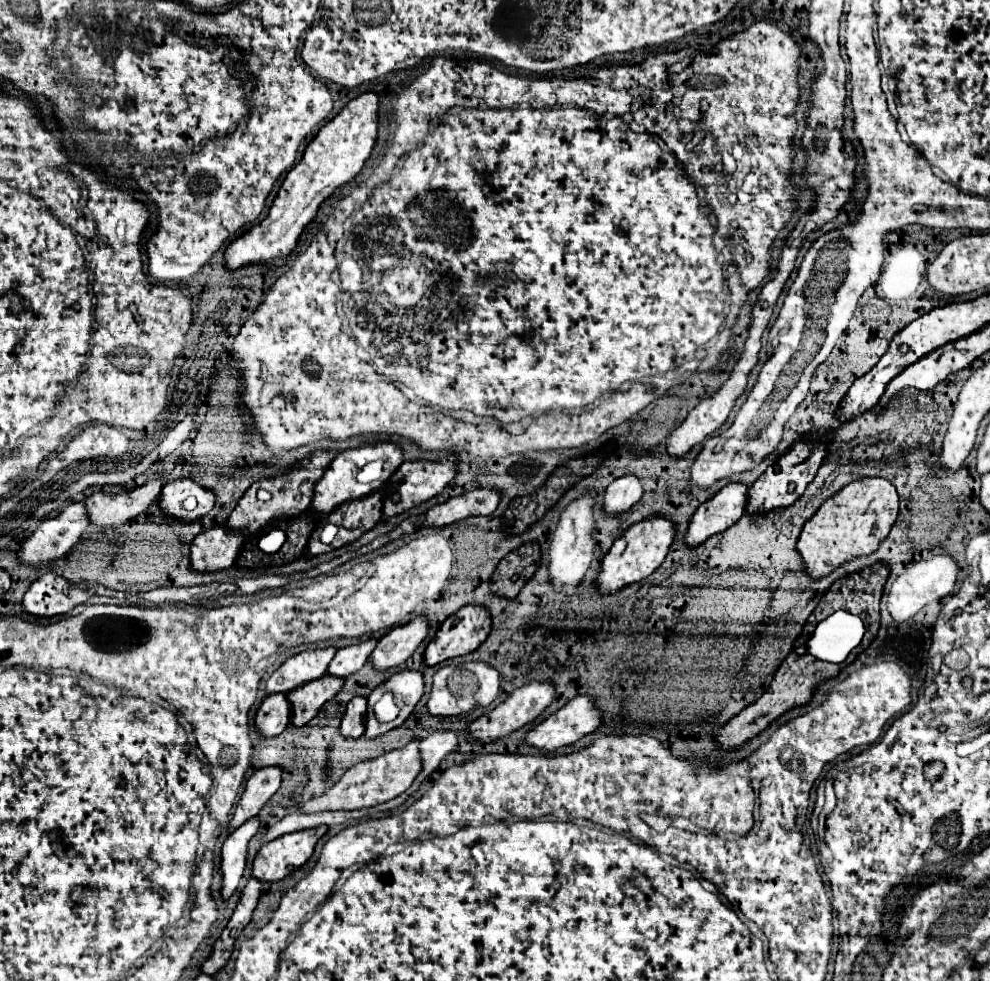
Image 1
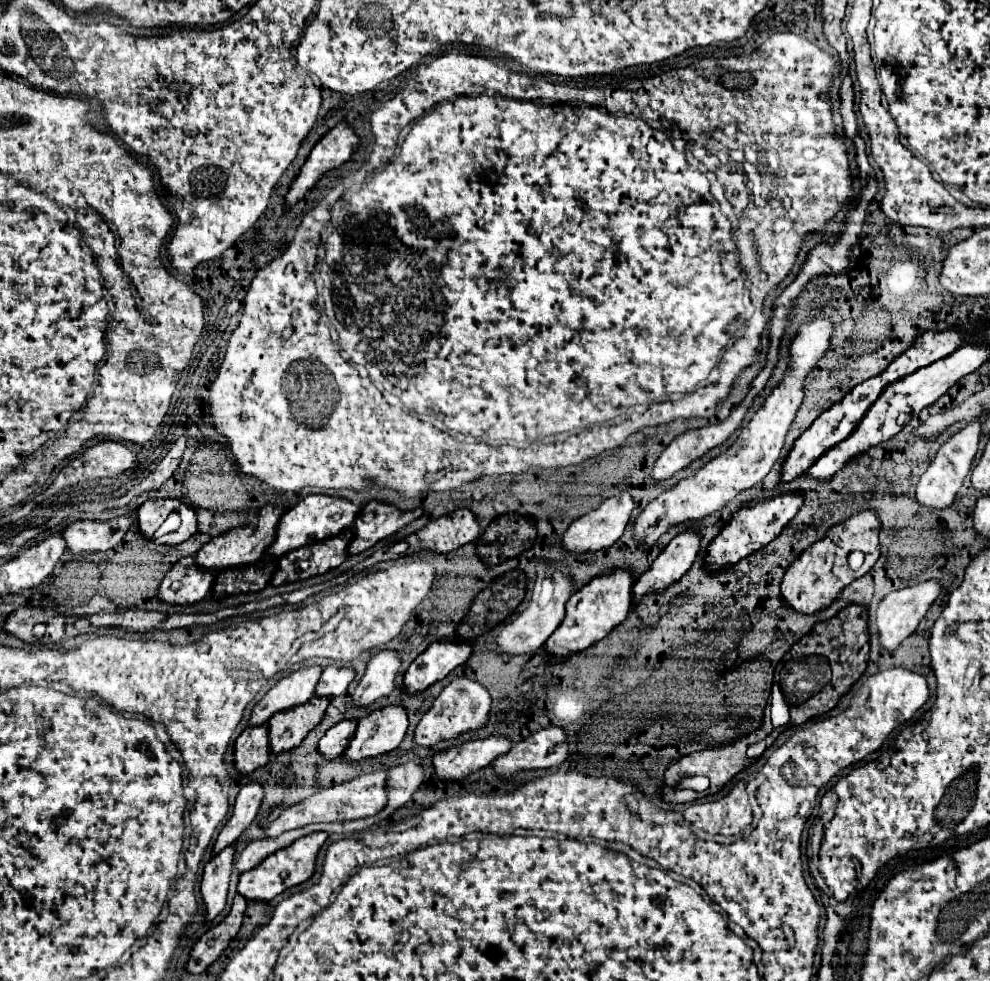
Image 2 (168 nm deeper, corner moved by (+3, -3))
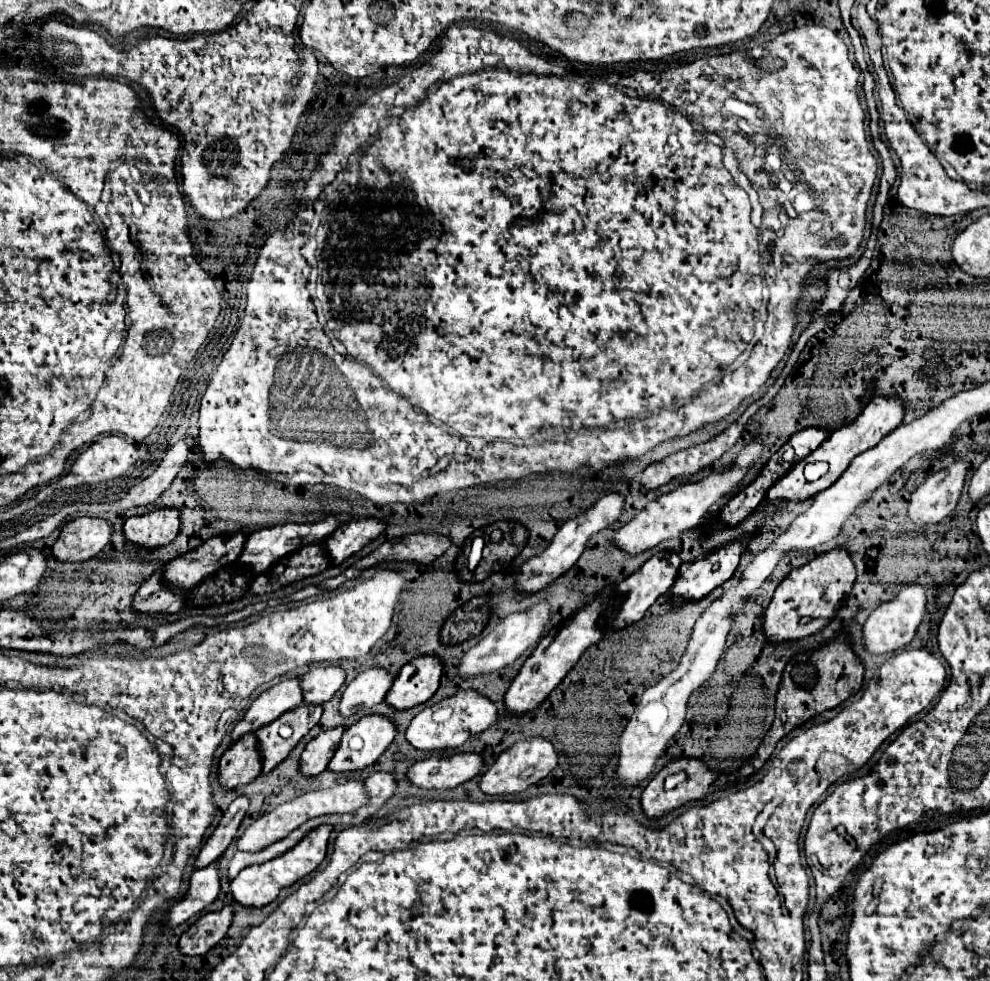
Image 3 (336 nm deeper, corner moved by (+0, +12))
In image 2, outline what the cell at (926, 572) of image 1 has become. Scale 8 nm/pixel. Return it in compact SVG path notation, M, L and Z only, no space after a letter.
M928 580L922 582L918 586L910 586L910 588L902 588L896 592L890 592L878 606L878 614L876 614L876 630L878 630L878 640L880 646L888 652L894 652L908 636L912 636L920 624L920 620L924 618L924 614L928 612L928 608L932 606L932 602L938 598L940 594L940 584L936 580Z

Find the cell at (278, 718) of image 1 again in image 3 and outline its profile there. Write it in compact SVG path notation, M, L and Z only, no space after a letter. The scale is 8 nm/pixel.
M245 733L235 741L219 761L219 781L233 789L253 781L261 773L261 751L255 733Z

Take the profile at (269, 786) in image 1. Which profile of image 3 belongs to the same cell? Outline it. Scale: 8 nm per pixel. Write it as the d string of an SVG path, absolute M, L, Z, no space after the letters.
M239 795L235 797L235 801L229 805L229 809L223 813L219 825L215 827L213 835L209 837L209 841L203 845L203 849L197 855L195 867L205 867L209 865L213 859L219 859L223 855L223 851L229 847L229 843L233 841L241 821L245 819L245 813L249 809L249 797L247 795Z

